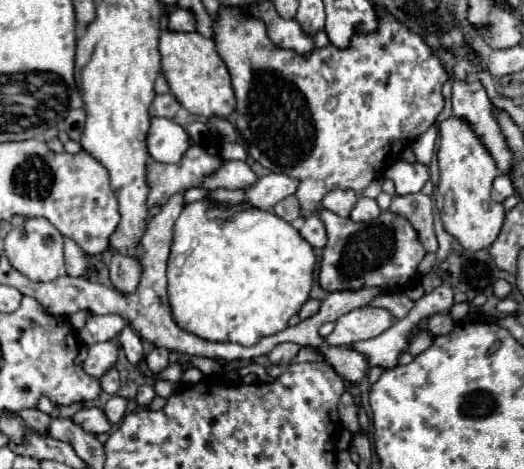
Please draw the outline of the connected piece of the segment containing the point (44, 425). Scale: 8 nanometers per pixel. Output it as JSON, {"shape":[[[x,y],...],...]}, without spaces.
{"shape":[[[22,410],[22,412],[18,412],[18,416],[22,416],[28,422],[28,426],[36,432],[46,432],[50,426],[50,420],[52,420],[48,414],[44,414],[40,410]]]}

